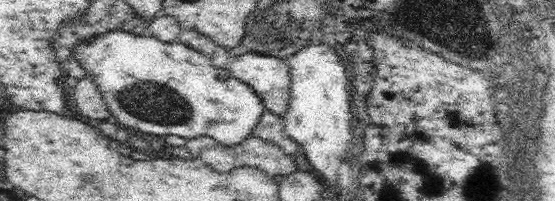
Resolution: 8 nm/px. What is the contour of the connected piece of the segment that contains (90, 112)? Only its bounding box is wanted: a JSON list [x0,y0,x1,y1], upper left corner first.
[74,76,112,121]

